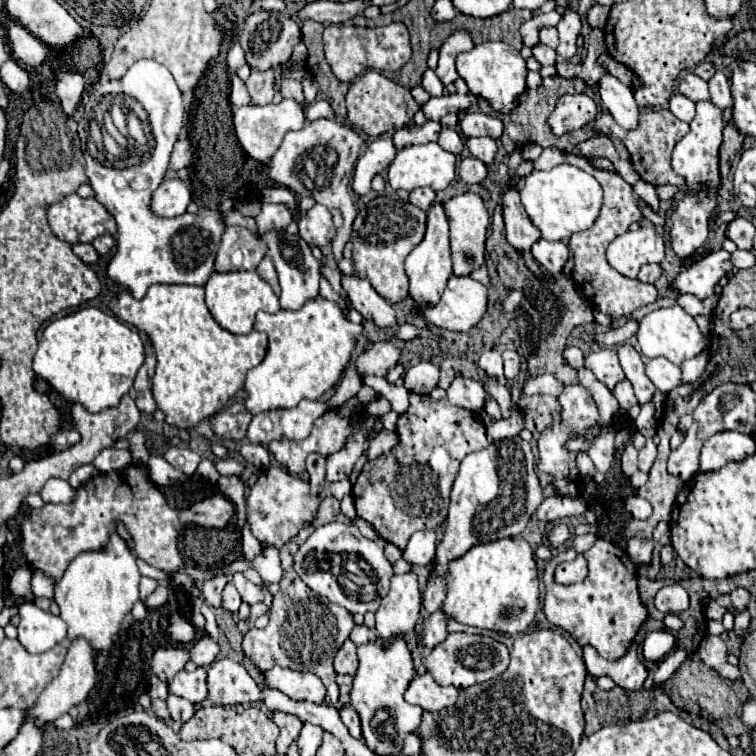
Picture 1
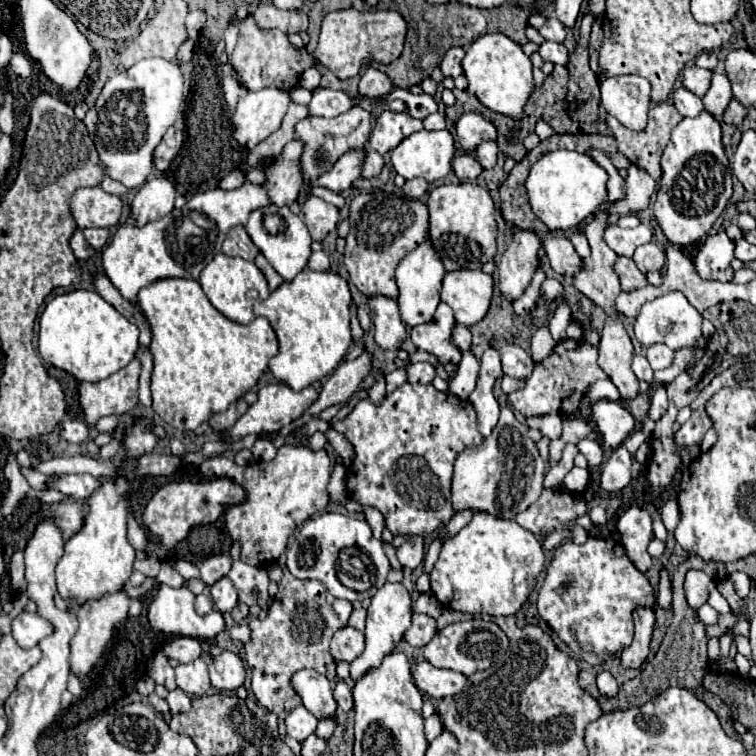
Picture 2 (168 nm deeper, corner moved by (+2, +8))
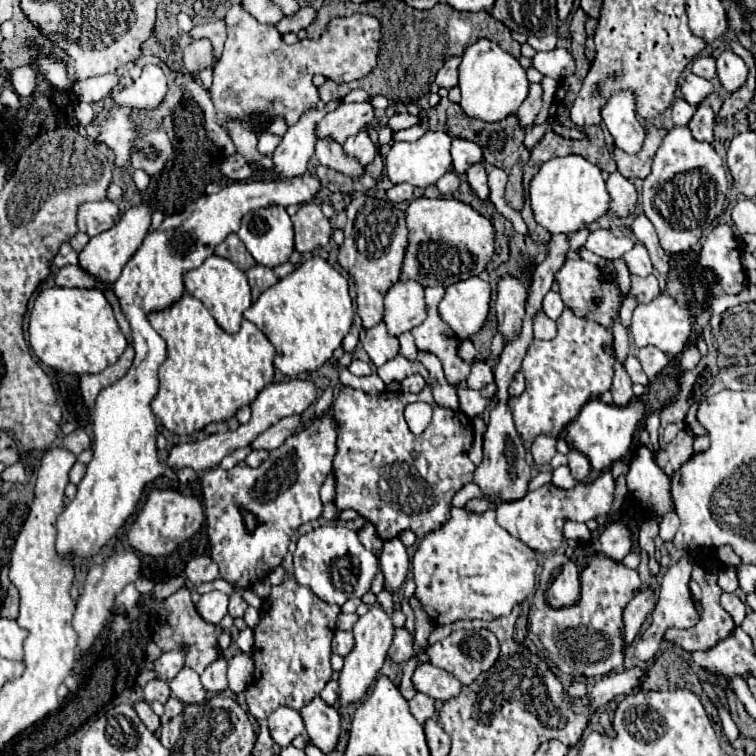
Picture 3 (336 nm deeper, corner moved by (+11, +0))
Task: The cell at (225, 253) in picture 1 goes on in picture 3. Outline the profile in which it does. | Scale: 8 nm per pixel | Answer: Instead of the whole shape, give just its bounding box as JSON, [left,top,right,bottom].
[214,235,256,271]

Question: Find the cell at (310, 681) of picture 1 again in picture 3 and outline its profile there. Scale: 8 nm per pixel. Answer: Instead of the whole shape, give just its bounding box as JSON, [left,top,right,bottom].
[300,697,340,753]

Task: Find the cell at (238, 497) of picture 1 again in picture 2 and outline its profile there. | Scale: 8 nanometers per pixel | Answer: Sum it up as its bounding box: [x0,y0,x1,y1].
[227,541,269,607]

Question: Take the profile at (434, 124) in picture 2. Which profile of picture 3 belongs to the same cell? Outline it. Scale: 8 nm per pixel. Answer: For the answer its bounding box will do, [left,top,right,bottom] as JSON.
[392,125,424,141]

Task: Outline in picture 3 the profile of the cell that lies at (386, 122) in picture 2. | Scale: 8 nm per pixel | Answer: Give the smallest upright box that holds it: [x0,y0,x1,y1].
[342,131,376,165]

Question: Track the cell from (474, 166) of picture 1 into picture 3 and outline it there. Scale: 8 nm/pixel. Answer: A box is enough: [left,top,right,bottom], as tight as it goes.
[436,171,460,195]

